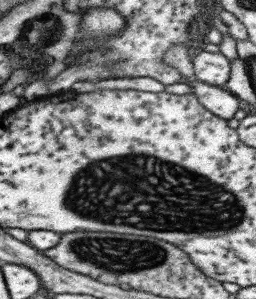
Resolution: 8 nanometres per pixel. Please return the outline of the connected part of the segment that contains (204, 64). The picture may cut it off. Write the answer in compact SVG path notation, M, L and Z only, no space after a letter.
M202 50L192 60L193 76L201 83L224 87L229 78L229 62L219 52Z

